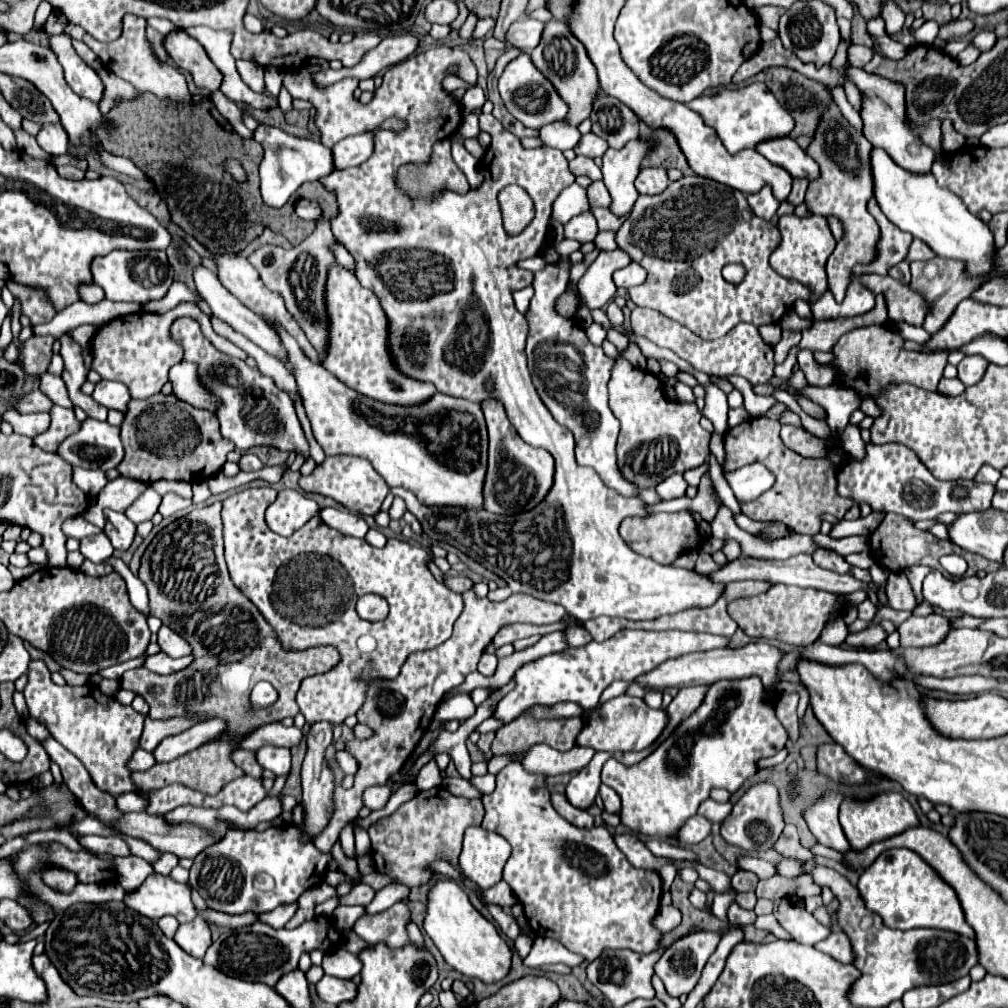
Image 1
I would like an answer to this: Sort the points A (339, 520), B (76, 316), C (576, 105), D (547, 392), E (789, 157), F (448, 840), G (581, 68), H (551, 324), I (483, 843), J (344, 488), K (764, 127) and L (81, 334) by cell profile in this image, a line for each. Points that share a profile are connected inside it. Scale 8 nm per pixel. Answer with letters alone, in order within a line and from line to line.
A
B
C G
D H
E
F
I
J
K
L

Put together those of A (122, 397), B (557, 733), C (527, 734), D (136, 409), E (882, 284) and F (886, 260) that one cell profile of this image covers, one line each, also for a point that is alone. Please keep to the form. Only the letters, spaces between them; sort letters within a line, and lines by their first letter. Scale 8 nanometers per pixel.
A
B C
D
E
F

